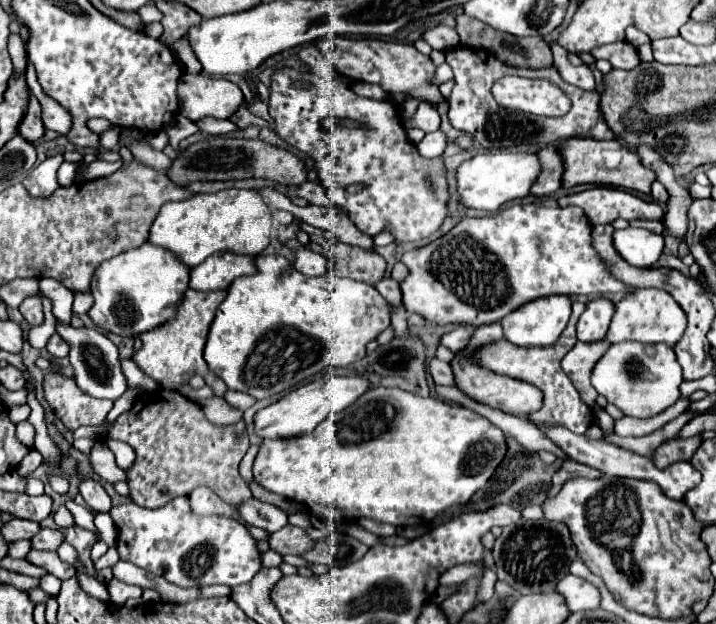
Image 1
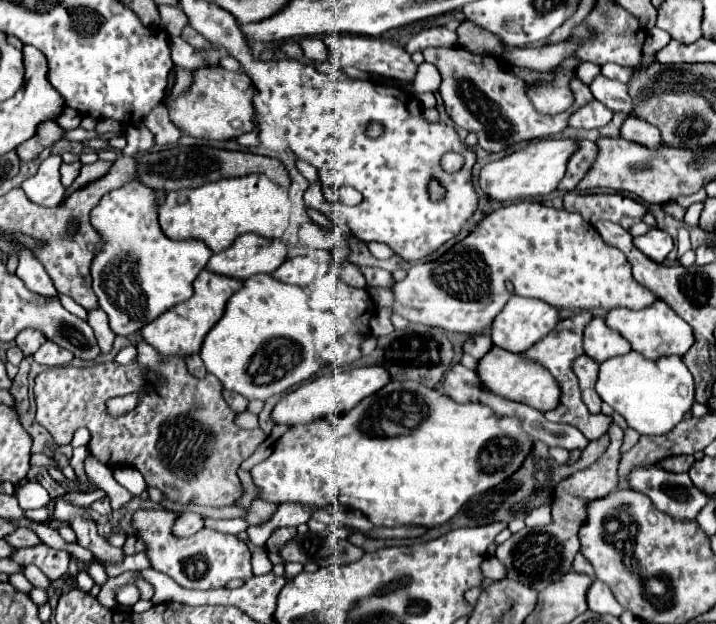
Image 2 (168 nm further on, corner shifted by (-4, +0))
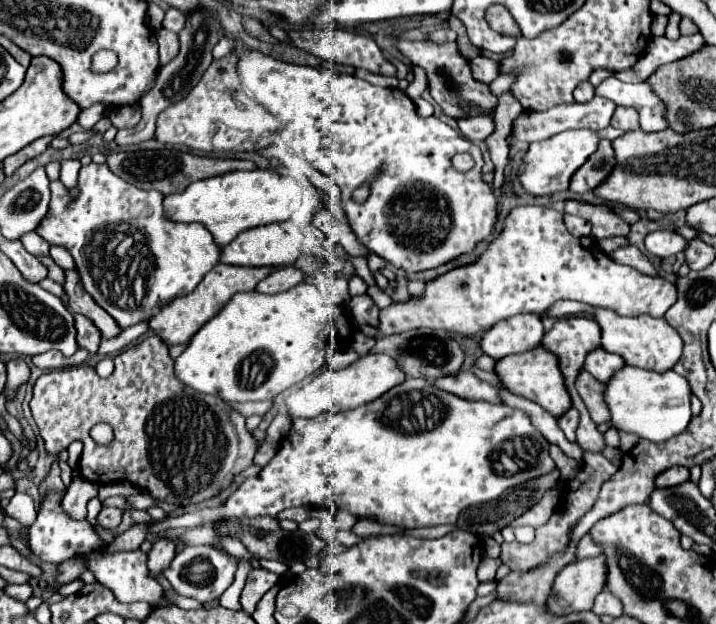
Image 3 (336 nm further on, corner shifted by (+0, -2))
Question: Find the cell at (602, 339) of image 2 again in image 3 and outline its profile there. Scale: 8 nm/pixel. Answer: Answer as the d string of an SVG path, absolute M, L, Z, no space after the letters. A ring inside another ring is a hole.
M594 348L592 352L588 352L588 356L584 360L584 370L588 370L600 382L608 382L610 374L614 374L614 370L622 368L622 364L624 364L622 356L606 352L604 348Z

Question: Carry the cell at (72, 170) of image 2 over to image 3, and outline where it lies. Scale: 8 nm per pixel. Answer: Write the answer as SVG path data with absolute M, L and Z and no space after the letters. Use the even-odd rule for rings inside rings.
M88 164L80 168L80 194L76 200L70 200L64 184L60 180L50 184L52 200L46 220L40 222L36 232L48 240L50 244L62 244L70 250L76 270L82 278L84 290L96 300L98 306L102 306L120 328L134 326L138 322L148 322L152 316L156 316L166 304L174 300L174 296L186 296L190 294L204 274L212 270L218 264L220 248L214 246L212 234L202 224L176 224L162 216L162 194L158 190L142 190L126 180L118 178L106 164ZM130 234L134 240L134 246L130 248L130 254L114 254L116 248L116 236L118 244Z

